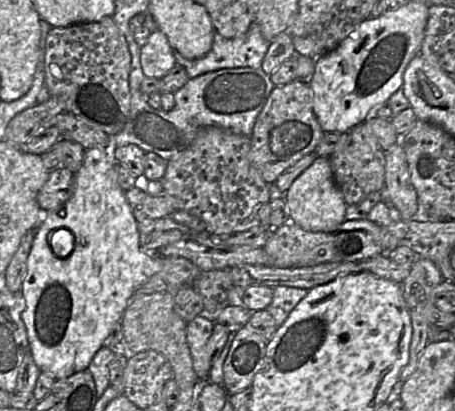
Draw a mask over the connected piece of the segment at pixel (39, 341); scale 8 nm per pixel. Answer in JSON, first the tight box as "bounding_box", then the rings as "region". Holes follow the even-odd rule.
{"bounding_box":[22,147,202,379],"region":[[[109,147],[86,149],[81,168],[74,175],[71,198],[61,210],[44,211],[39,222],[33,245],[27,260],[27,271],[22,284],[26,301],[22,320],[26,326],[29,349],[39,369],[55,379],[63,379],[85,370],[95,353],[103,346],[113,326],[133,299],[135,290],[157,274],[172,288],[193,286],[202,270],[183,257],[162,257],[148,252],[140,244],[138,222],[126,199],[125,191],[118,183],[115,159]],[[60,228],[69,229],[74,235],[74,248],[66,257],[57,256],[50,239]]]}

